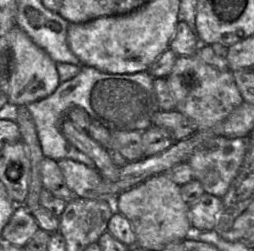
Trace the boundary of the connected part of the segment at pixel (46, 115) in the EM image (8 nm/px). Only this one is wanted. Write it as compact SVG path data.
M82 66L73 78L61 82L49 96L26 104L35 124L44 157L58 161L71 159L94 168L94 161L70 144L60 131L64 117L72 107L83 108L91 118L111 131L140 131L153 126L152 119L159 111L154 91L154 78L147 72L131 74L106 73L91 66Z

